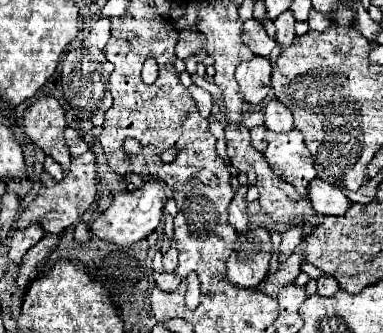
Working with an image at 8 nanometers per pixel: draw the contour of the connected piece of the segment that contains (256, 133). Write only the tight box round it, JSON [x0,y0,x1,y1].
[250,125,266,151]

